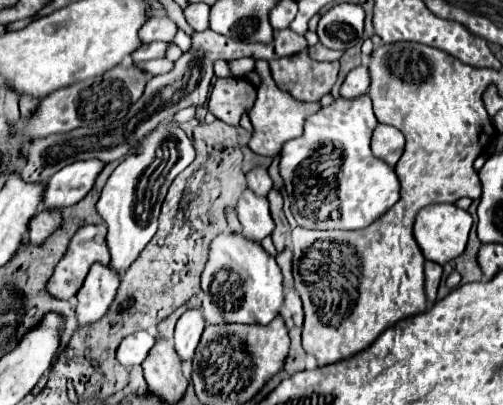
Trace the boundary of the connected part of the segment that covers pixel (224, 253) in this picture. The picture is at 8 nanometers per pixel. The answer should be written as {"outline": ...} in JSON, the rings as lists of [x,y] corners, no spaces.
{"outline":[[[224,233],[210,245],[210,259],[202,273],[202,315],[206,325],[240,323],[268,325],[282,311],[282,271],[260,245],[246,241],[240,233]]]}

